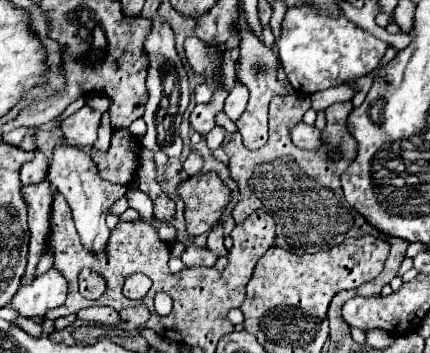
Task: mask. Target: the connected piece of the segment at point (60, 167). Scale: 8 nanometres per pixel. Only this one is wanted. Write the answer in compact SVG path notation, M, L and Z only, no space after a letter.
M59 143L55 147L55 155L49 161L49 175L47 175L47 179L67 199L67 203L69 203L69 207L73 211L73 221L75 221L75 227L77 227L79 237L83 241L83 247L89 253L95 253L97 259L107 257L105 255L105 247L107 247L107 239L109 239L109 229L105 225L105 217L107 217L109 207L117 199L121 199L125 195L127 187L103 181L97 175L97 167L95 167L93 159L87 153L83 153L79 147L71 147L71 145L65 145L65 143Z

